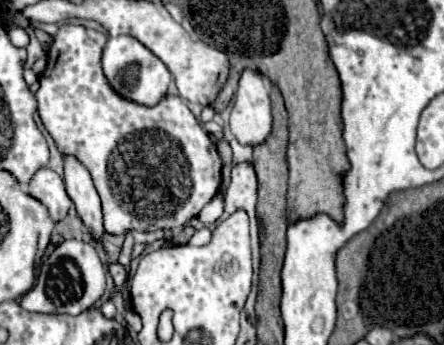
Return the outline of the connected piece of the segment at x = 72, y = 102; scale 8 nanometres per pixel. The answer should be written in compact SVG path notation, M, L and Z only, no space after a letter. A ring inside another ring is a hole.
M62 25L58 29L58 33L54 35L54 43L48 51L48 65L46 69L40 73L40 89L36 91L36 101L38 101L38 115L46 127L46 131L50 133L50 137L54 139L58 151L62 155L74 155L92 175L94 179L94 187L102 199L102 211L104 211L104 229L106 233L126 233L126 231L156 231L156 229L174 229L174 227L184 227L186 223L190 223L198 211L202 211L204 205L210 203L210 199L214 199L214 195L218 195L220 187L222 187L222 159L214 147L214 143L210 141L208 131L200 125L200 121L192 115L192 111L188 109L186 101L180 99L178 95L164 95L154 107L142 107L140 103L134 103L130 99L122 99L122 95L118 95L106 75L102 75L102 47L106 45L108 35L94 31L94 29L86 29L80 25Z

